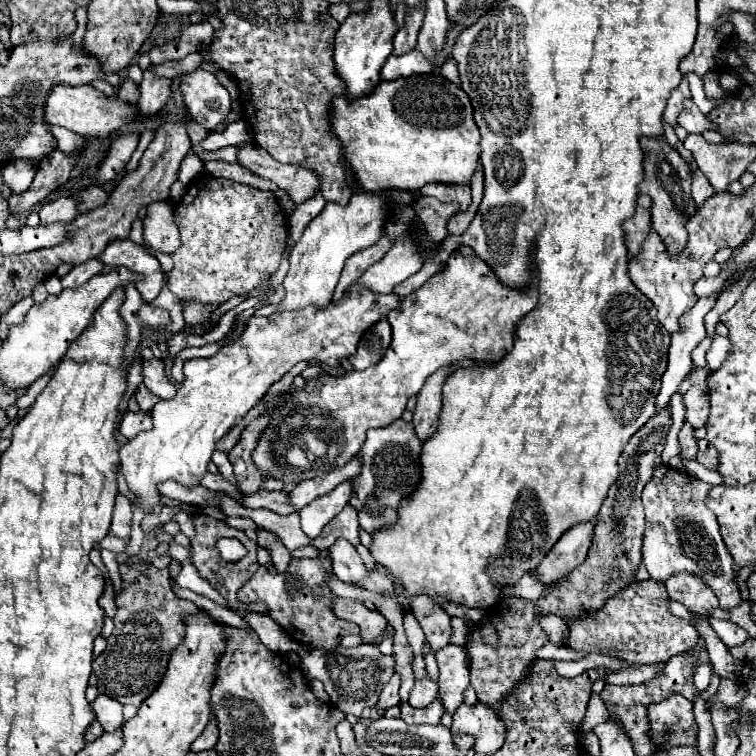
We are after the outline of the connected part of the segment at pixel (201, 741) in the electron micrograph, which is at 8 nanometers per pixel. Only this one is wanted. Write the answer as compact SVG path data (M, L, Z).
M212 719L202 731L202 735L192 743L192 749L210 749L212 745L216 745L216 741L218 741L218 723Z

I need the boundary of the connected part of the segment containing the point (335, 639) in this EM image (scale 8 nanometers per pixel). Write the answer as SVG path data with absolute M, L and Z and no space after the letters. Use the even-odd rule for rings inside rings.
M316 557L316 559L292 559L288 569L284 573L266 573L266 569L258 569L250 581L246 581L240 591L238 591L238 601L240 603L254 603L262 601L268 605L270 617L286 631L286 635L294 641L300 641L310 647L322 647L322 649L332 649L340 645L344 635L356 635L360 633L358 625L348 623L338 619L332 609L332 593L328 585L324 583L324 575L332 571L332 565L328 559Z

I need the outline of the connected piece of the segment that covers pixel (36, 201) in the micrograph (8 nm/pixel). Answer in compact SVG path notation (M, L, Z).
M54 149L42 161L42 167L36 173L30 189L26 189L24 193L10 195L10 199L8 199L10 213L18 215L18 213L24 213L32 207L44 203L50 197L50 193L54 193L60 185L64 185L68 181L74 163L76 163L76 159L70 159L60 149Z

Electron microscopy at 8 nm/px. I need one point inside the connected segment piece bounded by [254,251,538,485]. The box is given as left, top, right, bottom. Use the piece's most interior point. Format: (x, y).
(466, 312)

